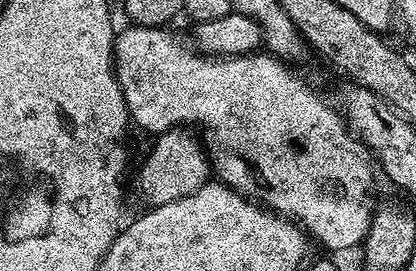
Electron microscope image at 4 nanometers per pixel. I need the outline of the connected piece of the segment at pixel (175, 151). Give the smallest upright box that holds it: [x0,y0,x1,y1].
[139,127,213,207]

